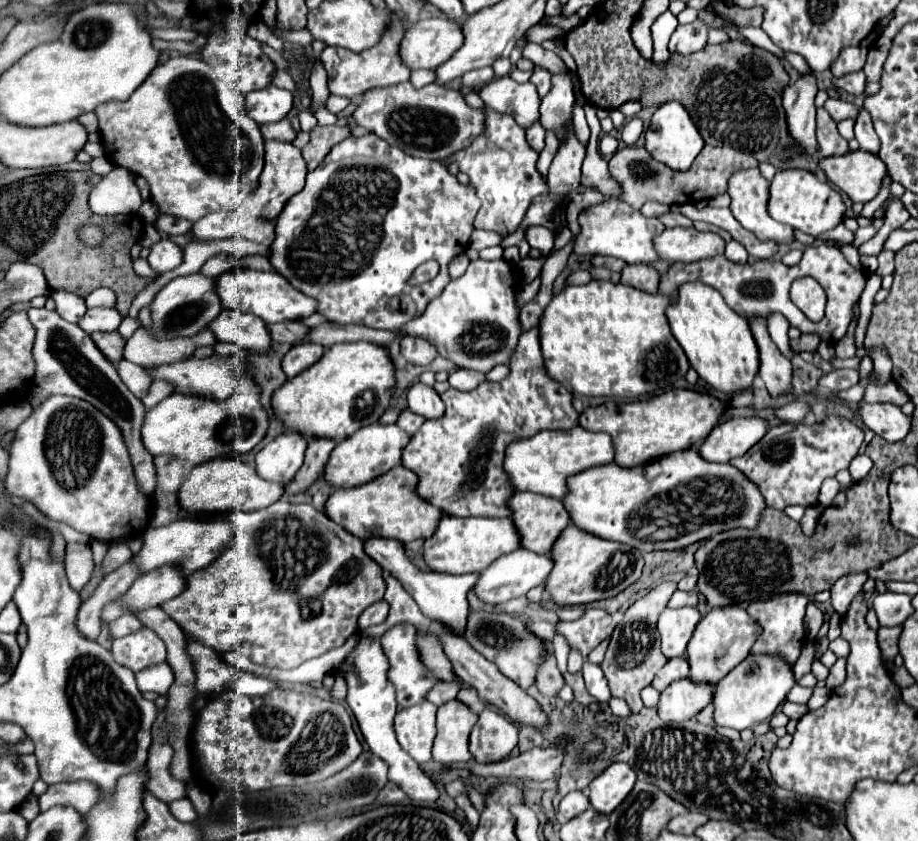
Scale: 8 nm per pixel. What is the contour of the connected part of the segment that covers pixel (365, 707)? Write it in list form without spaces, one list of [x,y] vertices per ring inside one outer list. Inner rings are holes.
[[[363,639],[349,655],[349,669],[347,669],[347,703],[359,723],[359,729],[365,737],[365,743],[369,745],[369,751],[383,759],[389,765],[389,781],[399,785],[405,795],[413,803],[435,803],[439,799],[437,785],[419,769],[419,765],[399,747],[393,731],[393,717],[397,713],[397,701],[395,701],[395,689],[387,679],[389,661],[379,645],[377,639]]]

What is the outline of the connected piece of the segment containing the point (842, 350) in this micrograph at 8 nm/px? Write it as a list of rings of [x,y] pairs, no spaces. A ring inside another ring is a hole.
[[[855,307],[855,321],[849,325],[847,335],[835,343],[835,355],[839,359],[849,359],[855,357],[855,343],[853,343],[853,333],[855,333],[855,325],[857,325],[857,317],[859,317],[859,309]]]

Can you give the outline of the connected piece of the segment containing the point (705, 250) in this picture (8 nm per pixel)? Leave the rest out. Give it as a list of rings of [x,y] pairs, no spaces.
[[[665,229],[655,237],[655,251],[665,261],[699,261],[705,257],[723,255],[725,241],[715,233],[691,229]]]

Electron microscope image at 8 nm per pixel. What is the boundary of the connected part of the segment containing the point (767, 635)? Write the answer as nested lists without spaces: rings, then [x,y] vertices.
[[[787,593],[787,595],[777,595],[765,601],[753,601],[747,607],[747,613],[763,627],[761,637],[755,641],[751,653],[777,653],[783,655],[791,665],[797,661],[801,647],[805,643],[805,607],[807,607],[809,599],[807,595],[799,595],[799,593]]]

